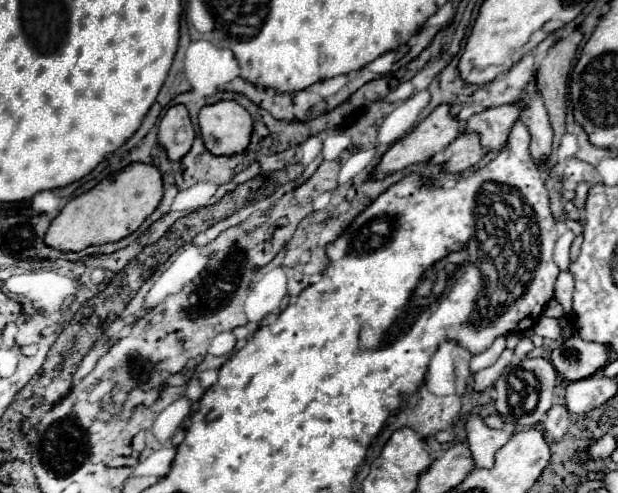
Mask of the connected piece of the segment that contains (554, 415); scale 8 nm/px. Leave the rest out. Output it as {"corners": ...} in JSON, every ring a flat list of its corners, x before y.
{"corners":[[563,403,553,405,547,413,547,421,545,421,545,433,553,439,561,439,569,427,569,417,571,413,567,411,567,407]]}

